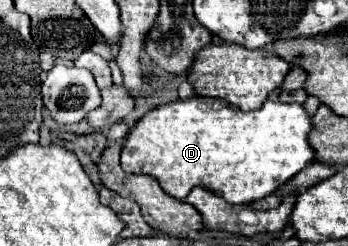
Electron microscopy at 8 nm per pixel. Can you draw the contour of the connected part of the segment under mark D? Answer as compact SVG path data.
M219 98L175 100L149 110L131 128L121 150L121 168L131 174L153 176L161 188L177 200L183 200L191 188L201 186L219 194L229 204L249 204L277 192L279 186L291 180L313 160L313 150L307 140L309 132L311 116L301 104L265 100L259 110L241 112Z

